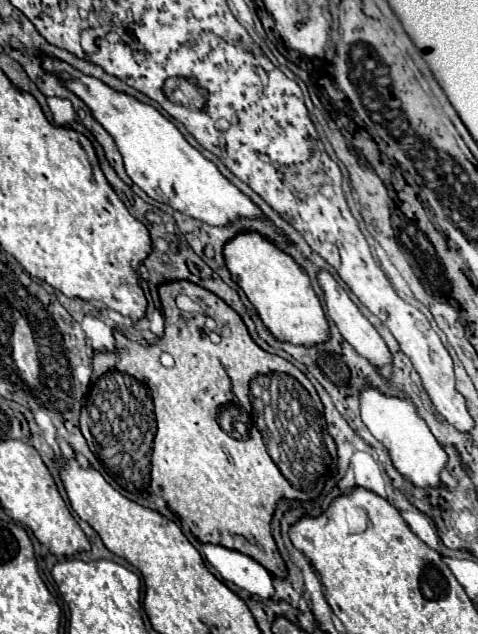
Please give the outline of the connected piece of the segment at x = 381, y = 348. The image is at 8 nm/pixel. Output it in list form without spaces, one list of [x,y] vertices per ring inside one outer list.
[[[318,270],[318,274],[316,274],[316,278],[318,278],[318,284],[320,284],[320,288],[322,288],[322,292],[324,292],[324,300],[326,300],[326,312],[328,312],[328,316],[334,320],[334,324],[336,324],[336,328],[340,330],[340,334],[344,336],[344,340],[346,342],[350,342],[354,348],[356,348],[356,352],[360,354],[360,356],[364,356],[364,358],[368,358],[380,372],[384,372],[384,370],[388,370],[388,362],[390,362],[390,354],[388,354],[388,348],[386,348],[386,344],[384,344],[384,340],[380,338],[380,334],[376,332],[376,328],[362,316],[362,312],[356,308],[356,304],[348,298],[348,294],[344,292],[344,288],[342,286],[338,286],[338,282],[332,278],[332,274],[328,272],[328,270]]]

